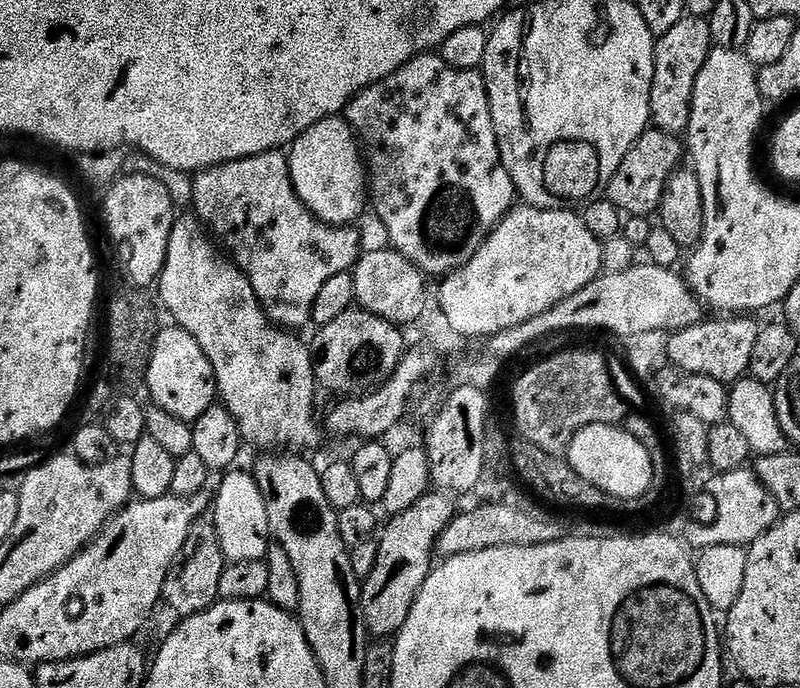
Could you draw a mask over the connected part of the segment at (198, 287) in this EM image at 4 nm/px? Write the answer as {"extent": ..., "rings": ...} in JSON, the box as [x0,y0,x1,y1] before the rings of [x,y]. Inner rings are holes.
{"extent":[159,219,318,450],"rings":[[[195,219],[171,221],[159,265],[160,304],[176,319],[173,320],[175,327],[189,332],[202,354],[206,354],[212,367],[216,396],[232,417],[237,433],[240,431],[250,443],[264,448],[260,450],[280,450],[283,444],[308,444],[316,436],[312,399],[318,393],[310,356],[308,360],[307,350],[290,333],[272,325],[275,323],[256,303],[244,273],[231,259],[220,257],[215,247],[217,245]]]}

